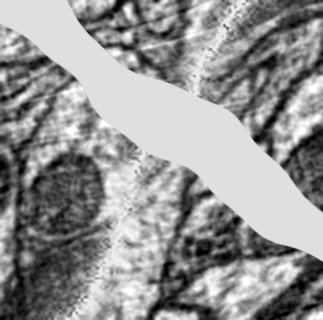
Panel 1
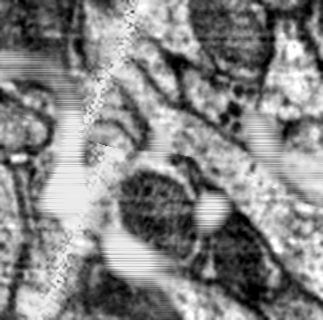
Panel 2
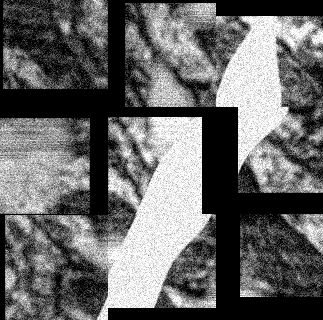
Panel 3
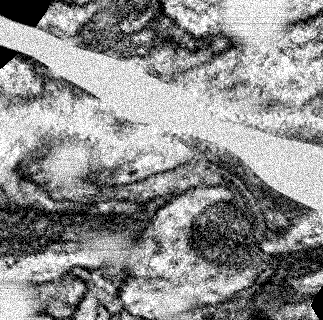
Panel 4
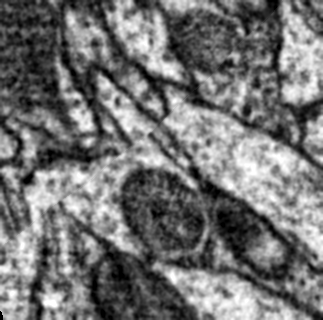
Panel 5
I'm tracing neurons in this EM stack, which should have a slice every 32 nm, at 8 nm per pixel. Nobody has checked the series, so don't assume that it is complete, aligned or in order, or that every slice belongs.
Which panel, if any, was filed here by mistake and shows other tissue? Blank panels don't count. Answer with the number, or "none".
none

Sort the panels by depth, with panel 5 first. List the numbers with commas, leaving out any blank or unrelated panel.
5, 2, 1, 3, 4

